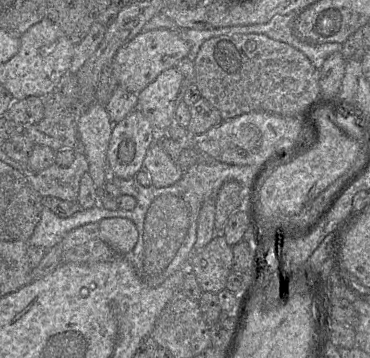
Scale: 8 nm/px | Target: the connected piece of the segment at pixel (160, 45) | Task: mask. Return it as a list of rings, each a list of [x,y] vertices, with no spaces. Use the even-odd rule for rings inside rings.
[[[180,29],[142,31],[117,51],[111,66],[118,85],[138,94],[161,72],[175,67],[178,61],[186,58],[189,52],[190,45],[180,36]]]

